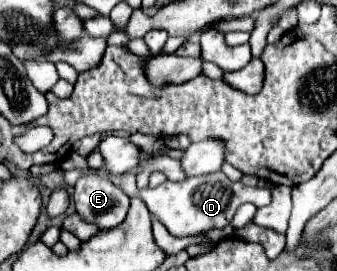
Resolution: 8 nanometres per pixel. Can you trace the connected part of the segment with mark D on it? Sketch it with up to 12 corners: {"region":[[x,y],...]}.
{"region":[[223,172],[137,190],[173,234],[231,224],[237,208],[271,202]]}

